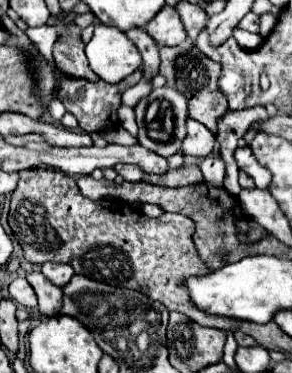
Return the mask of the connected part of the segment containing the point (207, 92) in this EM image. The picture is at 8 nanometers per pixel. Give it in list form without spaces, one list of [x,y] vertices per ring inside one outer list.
[[[197,47],[189,49],[185,55],[175,59],[175,87],[177,87],[177,91],[181,91],[187,97],[189,117],[193,117],[195,121],[203,123],[209,131],[217,129],[215,121],[229,109],[225,95],[221,95],[221,91],[217,87],[219,71],[221,71],[221,63],[211,61]]]

